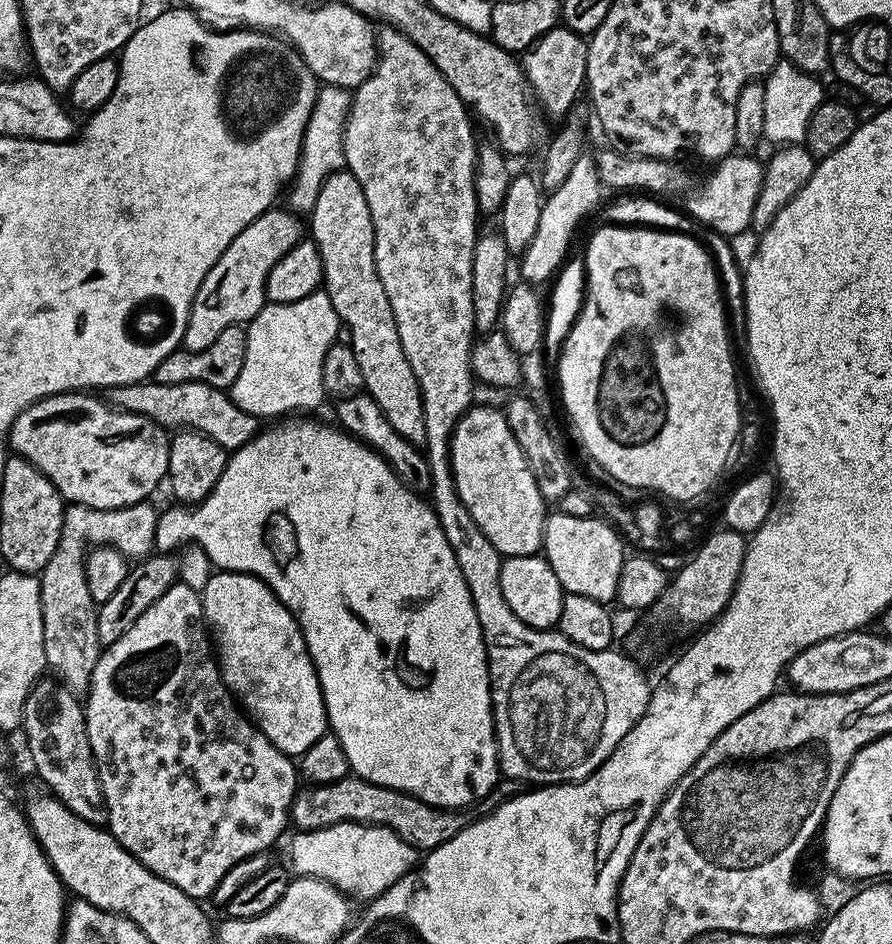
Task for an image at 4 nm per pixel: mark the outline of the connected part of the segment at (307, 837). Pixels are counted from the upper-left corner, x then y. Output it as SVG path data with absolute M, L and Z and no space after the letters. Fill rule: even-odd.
M347 820L325 828L297 831L292 840L293 873L301 876L316 876L330 882L349 897L361 896L367 902L381 896L394 882L418 864L417 849L410 847L398 834L380 824L358 824Z

